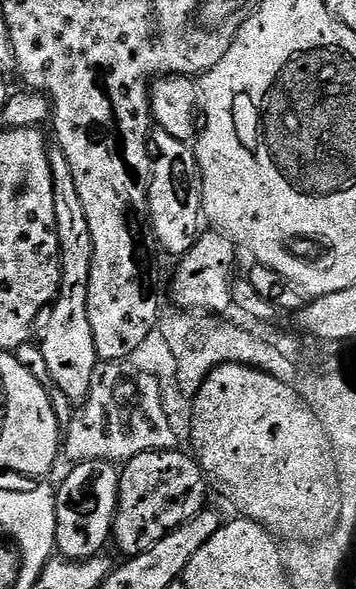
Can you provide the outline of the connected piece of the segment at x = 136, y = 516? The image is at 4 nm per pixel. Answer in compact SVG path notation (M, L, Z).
M170 450L168 452L144 452L138 456L128 457L124 461L123 467L120 469L121 481L119 482L119 498L117 499L117 513L113 519L113 534L111 537L112 543L117 543L117 548L122 552L122 557L138 556L147 550L151 550L151 546L158 544L165 535L171 530L175 530L179 526L183 526L183 522L187 522L191 518L195 518L206 507L205 504L205 488L207 492L207 481L204 472L197 464L196 459L188 451Z

